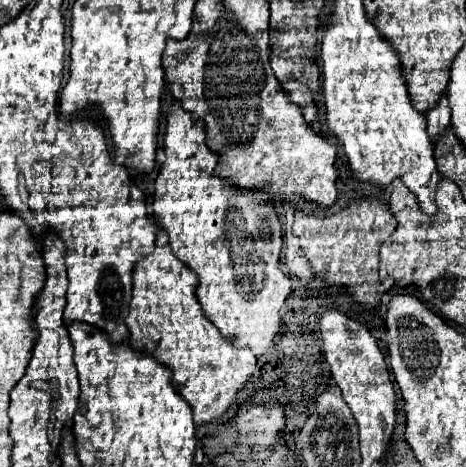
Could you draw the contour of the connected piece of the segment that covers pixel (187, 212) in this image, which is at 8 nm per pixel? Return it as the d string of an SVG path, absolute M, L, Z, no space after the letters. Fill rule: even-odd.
M172 103L170 107L170 113L168 113L168 127L166 127L166 135L164 135L164 153L166 153L166 161L162 163L160 167L160 173L158 173L158 179L156 179L156 193L154 193L154 203L152 203L152 217L154 221L158 223L158 227L162 227L166 233L168 233L168 239L170 239L170 247L172 247L172 253L184 263L188 265L196 275L198 275L198 287L196 287L196 297L202 305L202 311L204 315L218 327L220 335L226 337L226 339L232 339L236 347L248 347L256 359L264 357L268 353L268 347L272 345L274 337L280 333L280 309L286 301L286 297L290 295L292 291L292 281L282 273L280 269L280 249L282 249L282 229L280 229L280 219L276 215L276 207L272 203L268 205L260 205L258 199L264 197L264 193L256 193L256 191L232 191L232 185L230 183L224 183L222 179L216 179L212 173L216 169L216 155L206 147L206 135L204 135L204 125L202 121L194 123L192 117L188 115L188 111L184 111L180 107L180 103Z

